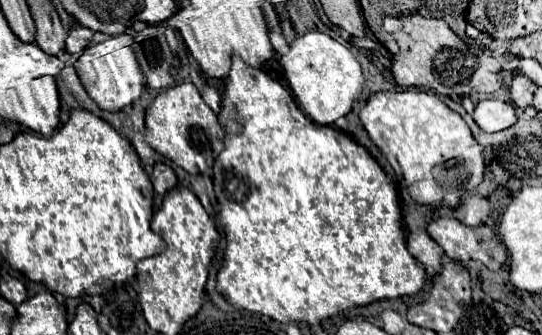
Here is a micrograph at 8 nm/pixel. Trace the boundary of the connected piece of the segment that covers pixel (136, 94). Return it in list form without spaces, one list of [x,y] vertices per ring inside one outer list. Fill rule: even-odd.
[[[117,35],[103,43],[87,47],[81,57],[75,61],[75,69],[79,73],[79,79],[89,93],[89,97],[105,111],[121,111],[133,105],[143,93],[145,77],[139,69],[139,63],[135,59],[135,53],[131,49],[133,37],[131,35]]]

